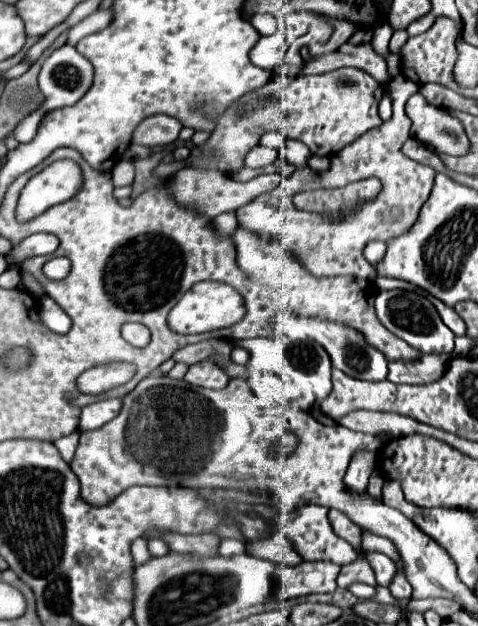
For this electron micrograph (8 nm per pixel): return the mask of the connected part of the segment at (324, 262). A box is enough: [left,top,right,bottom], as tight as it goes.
[236,75,436,279]

